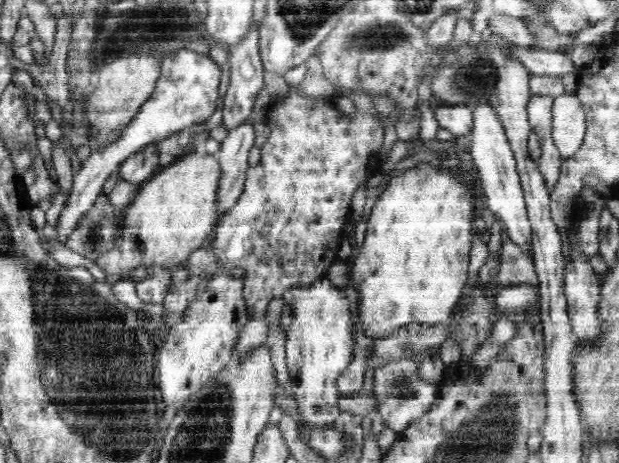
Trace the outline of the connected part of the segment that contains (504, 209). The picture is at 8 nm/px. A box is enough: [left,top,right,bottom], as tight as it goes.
[469,101,533,258]

